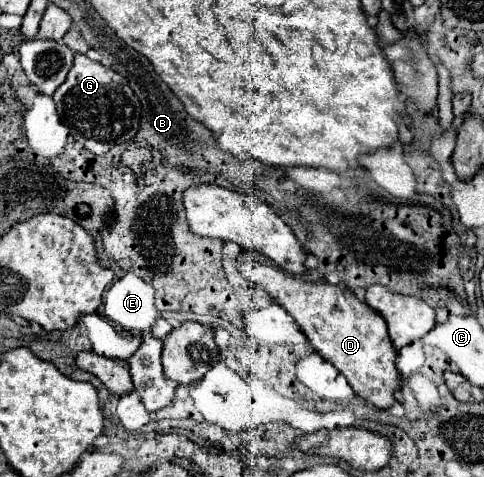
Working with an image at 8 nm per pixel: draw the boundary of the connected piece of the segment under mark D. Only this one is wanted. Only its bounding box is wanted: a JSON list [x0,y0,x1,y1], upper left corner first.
[240,262,400,408]

